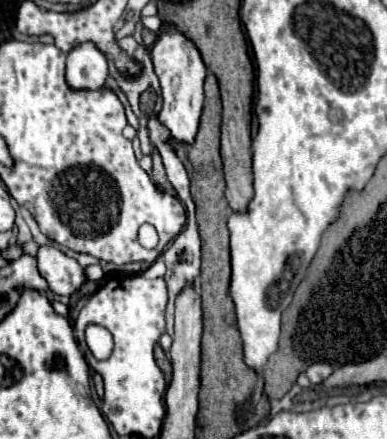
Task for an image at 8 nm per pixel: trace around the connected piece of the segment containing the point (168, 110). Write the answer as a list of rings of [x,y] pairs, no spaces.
[[[164,23],[160,35],[150,51],[150,59],[154,63],[154,73],[158,75],[162,89],[162,109],[158,113],[158,121],[176,137],[178,141],[192,143],[198,131],[198,121],[204,105],[204,77],[206,65],[202,55],[192,39],[182,35],[174,25]]]

